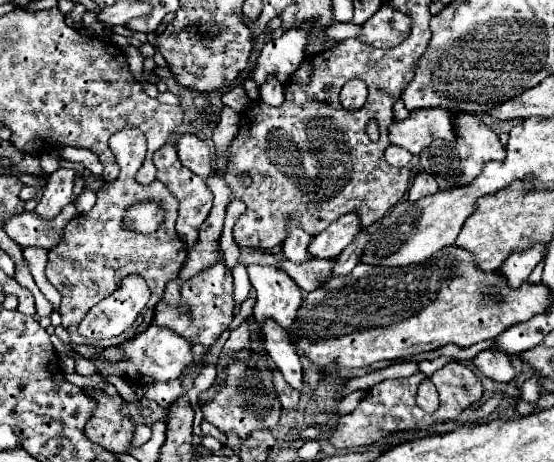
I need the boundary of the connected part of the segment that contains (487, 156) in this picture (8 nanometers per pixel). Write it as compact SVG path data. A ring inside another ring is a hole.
M454 111L456 113L456 135L458 139L454 143L448 141L434 141L430 149L424 149L420 153L420 165L426 173L432 173L436 177L440 189L454 189L460 185L470 185L478 173L482 173L484 165L488 161L504 161L504 145L500 143L498 135L478 121L474 115L464 113L464 111Z

